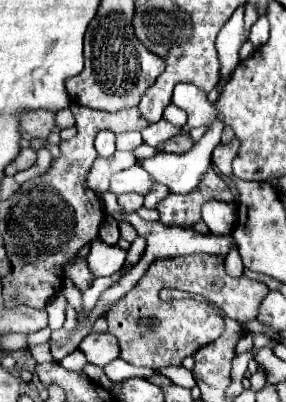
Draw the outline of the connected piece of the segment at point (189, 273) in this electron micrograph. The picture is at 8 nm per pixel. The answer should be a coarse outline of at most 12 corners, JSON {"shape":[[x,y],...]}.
{"shape":[[224,256],[154,260],[102,314],[120,358],[158,370],[240,324],[268,286]]}

